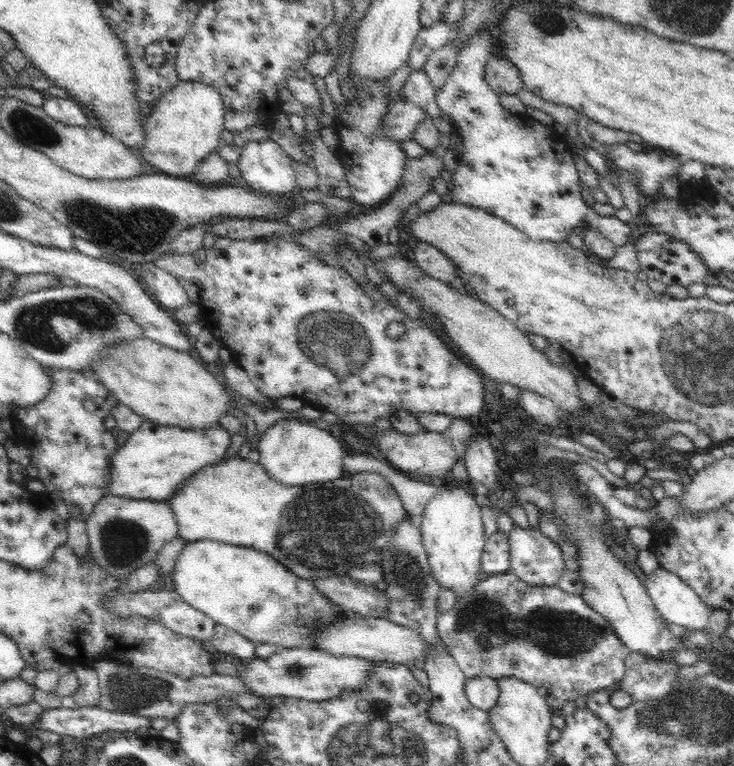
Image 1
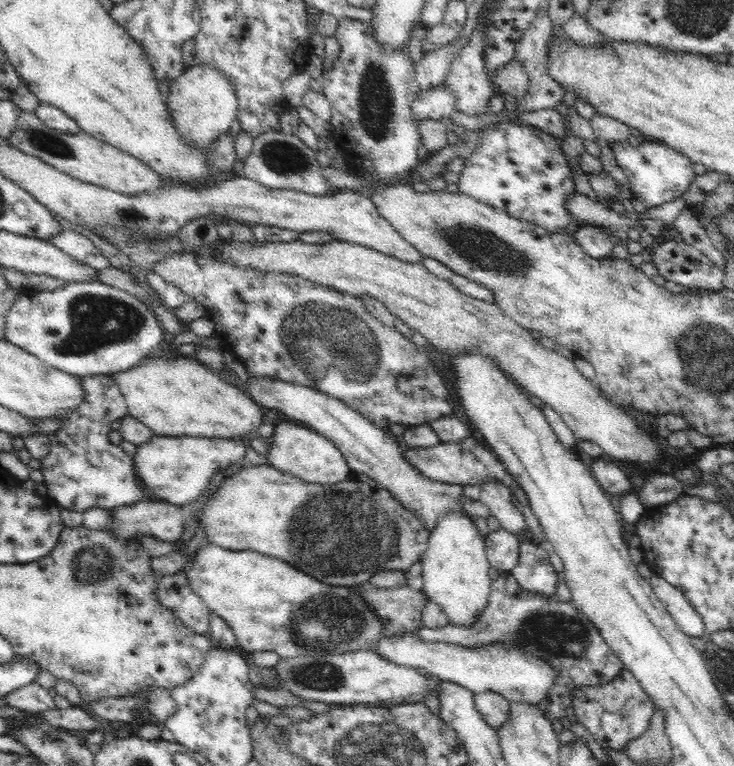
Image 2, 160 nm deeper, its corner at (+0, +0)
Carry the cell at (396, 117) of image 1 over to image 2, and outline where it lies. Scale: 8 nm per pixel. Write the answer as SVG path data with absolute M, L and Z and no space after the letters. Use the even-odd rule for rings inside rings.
M445 85L420 91L419 98L411 104L413 115L418 120L445 120L456 108L455 94Z

